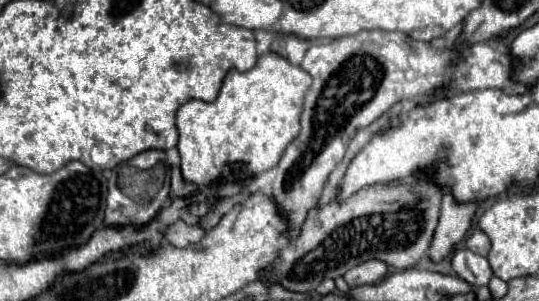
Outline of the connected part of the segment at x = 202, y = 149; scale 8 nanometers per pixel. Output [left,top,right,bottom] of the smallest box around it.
[176,53,312,187]

